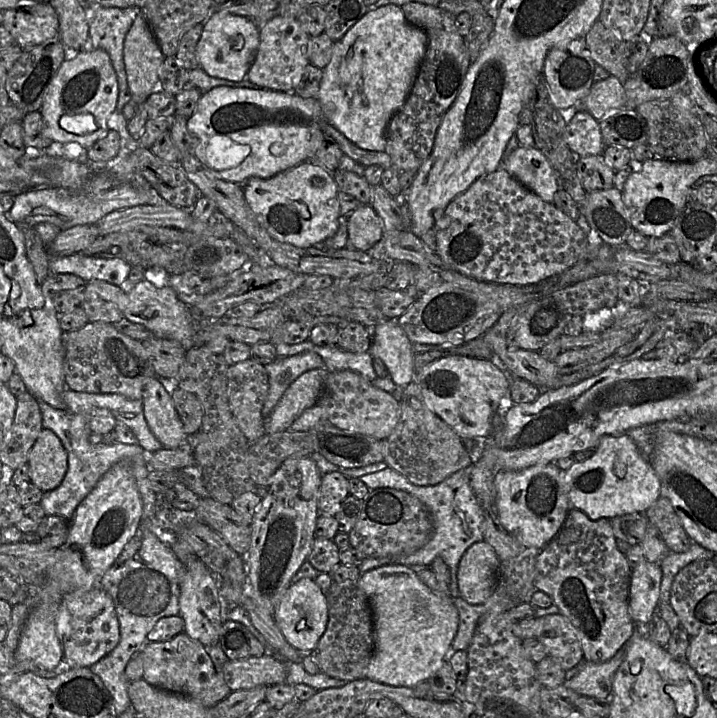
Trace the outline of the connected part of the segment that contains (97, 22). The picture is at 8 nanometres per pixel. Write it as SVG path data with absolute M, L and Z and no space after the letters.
M88 7L89 9L89 48L103 49L109 56L113 68L117 75L119 95L117 100L116 110L110 115L108 120L108 126L111 130L119 132L121 139L126 140L129 138L127 131L128 121L122 114L123 107L126 103L131 101L131 94L127 82L127 75L124 64L124 42L127 33L132 27L135 15L141 10L141 8L116 8L116 7Z

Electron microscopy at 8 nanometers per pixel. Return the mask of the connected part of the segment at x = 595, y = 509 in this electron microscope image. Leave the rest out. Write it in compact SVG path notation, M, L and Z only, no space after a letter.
M627 433L603 436L594 454L585 461L575 461L562 472L563 483L572 507L583 511L591 520L612 519L630 513L645 513L661 498L661 483L651 463L639 451Z

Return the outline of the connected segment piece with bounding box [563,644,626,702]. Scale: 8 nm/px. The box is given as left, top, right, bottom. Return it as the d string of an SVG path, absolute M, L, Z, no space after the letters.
M626 644L608 661L603 663L582 662L579 672L563 685L579 695L609 701L612 683L618 667L624 660Z

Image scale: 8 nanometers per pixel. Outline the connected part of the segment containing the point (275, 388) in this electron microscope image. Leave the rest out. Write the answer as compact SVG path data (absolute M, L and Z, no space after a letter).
M308 351L288 357L276 357L265 368L269 376L269 390L262 414L266 418L300 375L313 369L325 369L325 363L317 353Z

